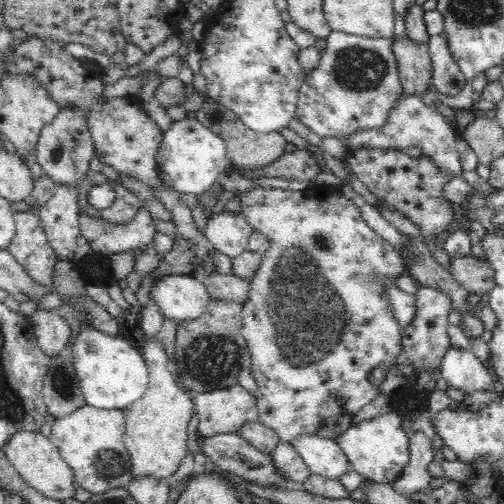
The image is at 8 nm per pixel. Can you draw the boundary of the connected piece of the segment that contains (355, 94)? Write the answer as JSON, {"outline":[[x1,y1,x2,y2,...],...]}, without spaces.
{"outline":[[332,32,322,62,318,68,306,72,306,80,300,84,296,118,322,138,336,136,344,140,344,136,350,136,356,130,384,126,390,108,402,92,404,86,390,38,364,38,358,34]]}

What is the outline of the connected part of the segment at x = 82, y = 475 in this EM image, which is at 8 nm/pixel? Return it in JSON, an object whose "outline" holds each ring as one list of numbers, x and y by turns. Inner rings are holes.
{"outline":[[80,406,68,416,56,418,52,424,50,442,58,446,60,458,74,474,74,486,88,490,92,496,114,488,126,488,132,482,132,456,124,444,126,412,124,410,96,410]]}

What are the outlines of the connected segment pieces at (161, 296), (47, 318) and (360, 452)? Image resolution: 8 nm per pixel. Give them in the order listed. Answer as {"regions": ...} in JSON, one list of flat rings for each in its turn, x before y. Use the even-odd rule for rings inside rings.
{"regions":[[[162,276,150,290,160,316,176,326,206,314,212,298,194,276]],[[40,306,30,316,36,330,36,340,40,348,52,358,66,352,66,342,74,334,70,324,58,314,58,310,42,310]],[[394,410,352,424,348,430,334,436,334,442,340,446,354,472,370,482,376,480,382,484,394,484,410,464,410,436,404,430,404,418,400,418]]]}

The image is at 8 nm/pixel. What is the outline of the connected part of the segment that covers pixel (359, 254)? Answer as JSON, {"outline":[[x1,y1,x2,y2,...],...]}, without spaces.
{"outline":[[310,186,304,192,298,190,282,190,282,188,274,188,274,190,266,190,266,188,256,188,250,192,242,192,238,196,238,202,242,206,240,214,248,220,248,224,254,228,254,232,262,232,268,236,270,240,270,250,264,254,264,260,258,268,258,272,248,280,250,282,250,294,248,300,244,302,244,314,242,314,242,334,246,338,246,346,252,358,252,376,256,380,258,390,254,392,254,400,256,400,256,410,258,416,264,426,272,428,278,438,282,440,282,444,288,444,292,438,300,436,300,434,318,434,318,424,322,424,326,418,340,414,340,416,354,416,358,414,364,406,372,404,376,398,382,396,380,392,380,384,372,384,370,382,370,374,378,368,390,370,392,366,396,366,398,356,402,354,404,346,402,346,402,326,398,324,392,306,390,306,390,298,386,294,388,290,388,282,392,278,398,278,400,274,406,274,408,268,404,264,404,258,400,256,400,252,386,240,382,240,380,236,376,236,366,222,360,218,356,206,346,200,344,196,340,196,340,190,336,186,328,186,328,188,318,188,318,186]]}

